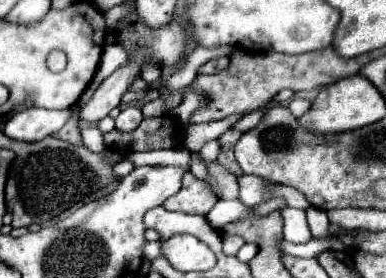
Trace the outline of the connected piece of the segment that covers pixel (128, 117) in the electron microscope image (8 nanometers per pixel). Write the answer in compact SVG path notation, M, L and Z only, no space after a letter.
M127 106L127 108L121 110L121 114L115 118L117 130L121 130L121 132L131 132L131 130L135 130L135 128L139 126L141 118L143 118L143 114L141 114L139 108Z

